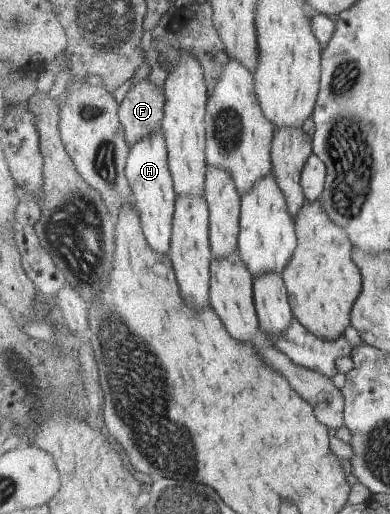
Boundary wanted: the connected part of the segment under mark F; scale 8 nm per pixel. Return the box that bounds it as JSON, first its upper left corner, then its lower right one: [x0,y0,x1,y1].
[120,78,166,146]

